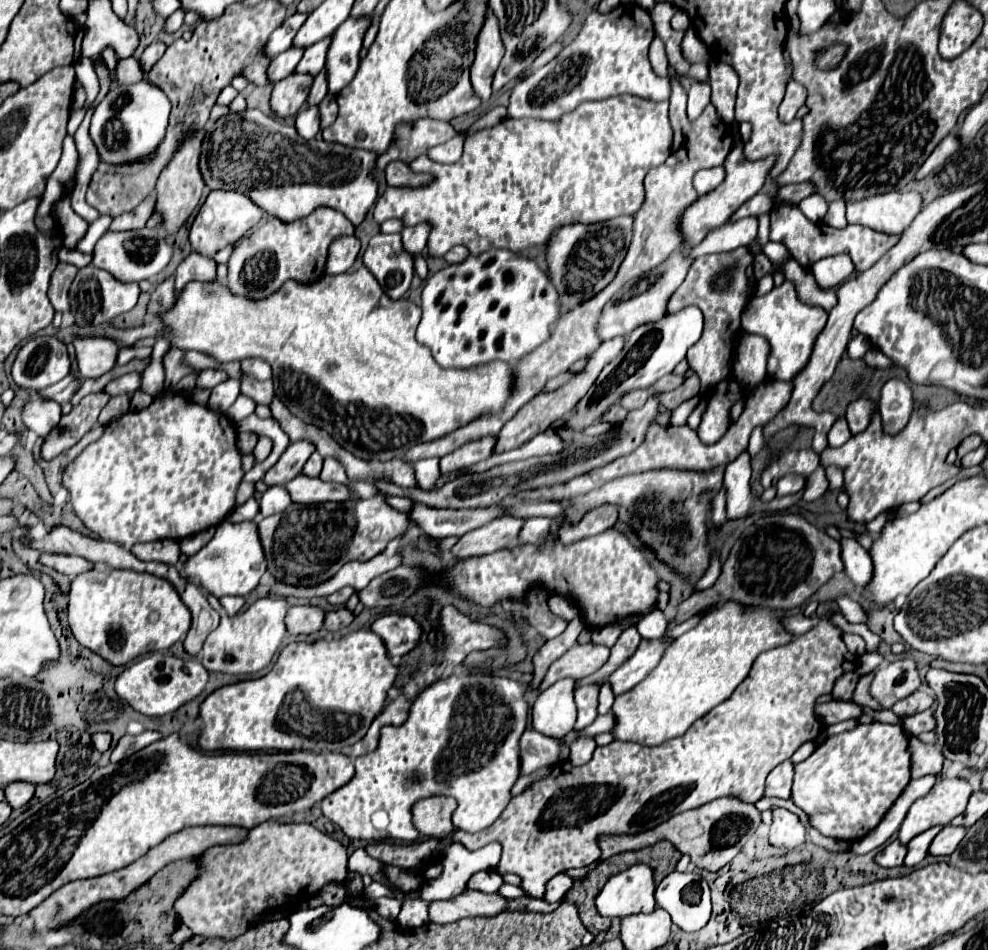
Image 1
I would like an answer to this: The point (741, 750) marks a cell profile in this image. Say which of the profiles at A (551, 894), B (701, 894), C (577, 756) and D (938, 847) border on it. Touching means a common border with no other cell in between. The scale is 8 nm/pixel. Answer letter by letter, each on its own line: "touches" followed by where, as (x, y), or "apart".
A: touches (549, 880)
B: apart
C: touches (586, 763)
D: apart

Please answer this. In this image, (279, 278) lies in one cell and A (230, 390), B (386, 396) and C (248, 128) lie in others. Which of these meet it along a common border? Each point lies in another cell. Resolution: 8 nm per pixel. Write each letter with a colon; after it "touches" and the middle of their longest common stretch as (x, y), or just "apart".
A: apart
B: touches (273, 292)
C: touches (312, 213)

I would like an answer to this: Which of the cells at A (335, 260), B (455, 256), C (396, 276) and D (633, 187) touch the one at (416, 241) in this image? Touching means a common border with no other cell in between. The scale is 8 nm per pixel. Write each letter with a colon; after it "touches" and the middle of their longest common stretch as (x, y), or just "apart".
A: apart
B: apart
C: touches (404, 247)
D: touches (421, 222)

